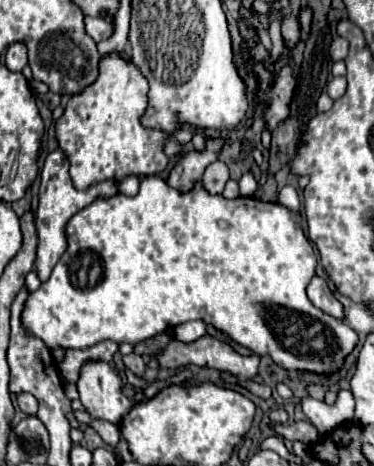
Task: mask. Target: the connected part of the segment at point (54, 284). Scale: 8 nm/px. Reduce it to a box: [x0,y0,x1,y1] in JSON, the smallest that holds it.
[22,177,358,375]

